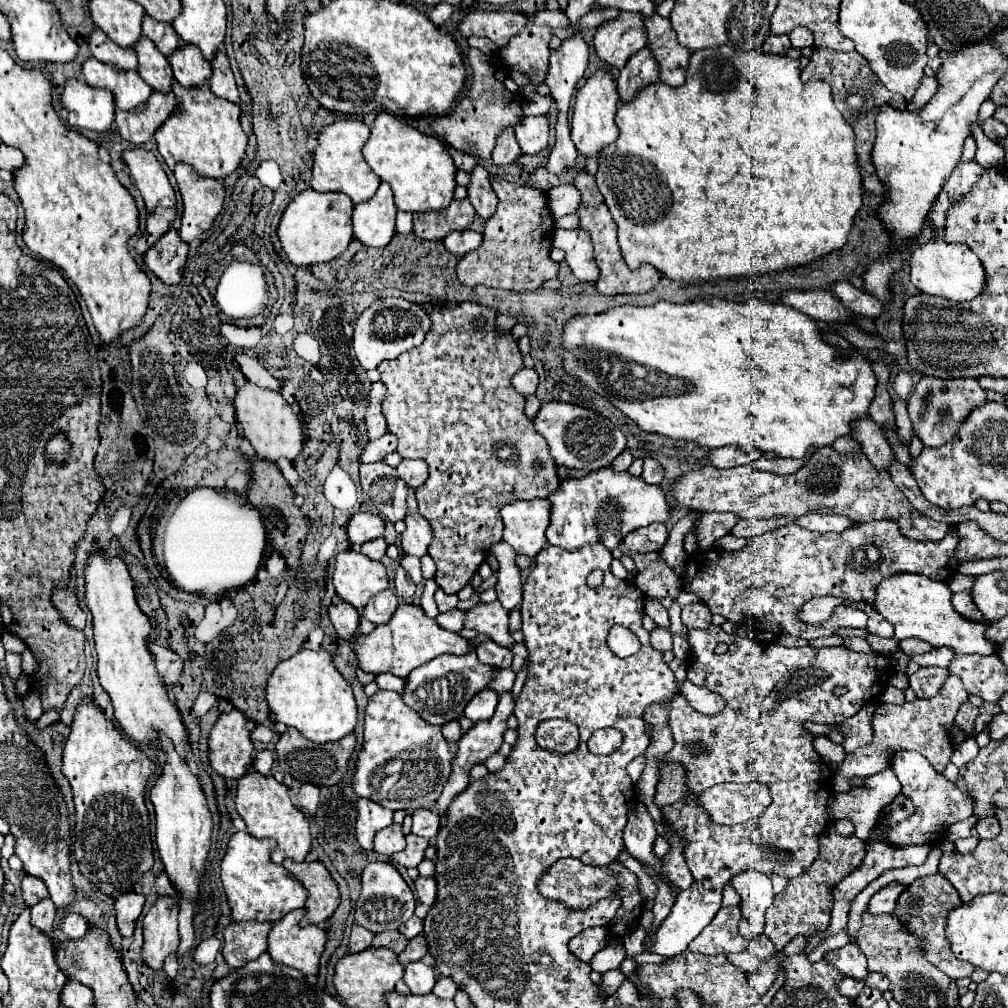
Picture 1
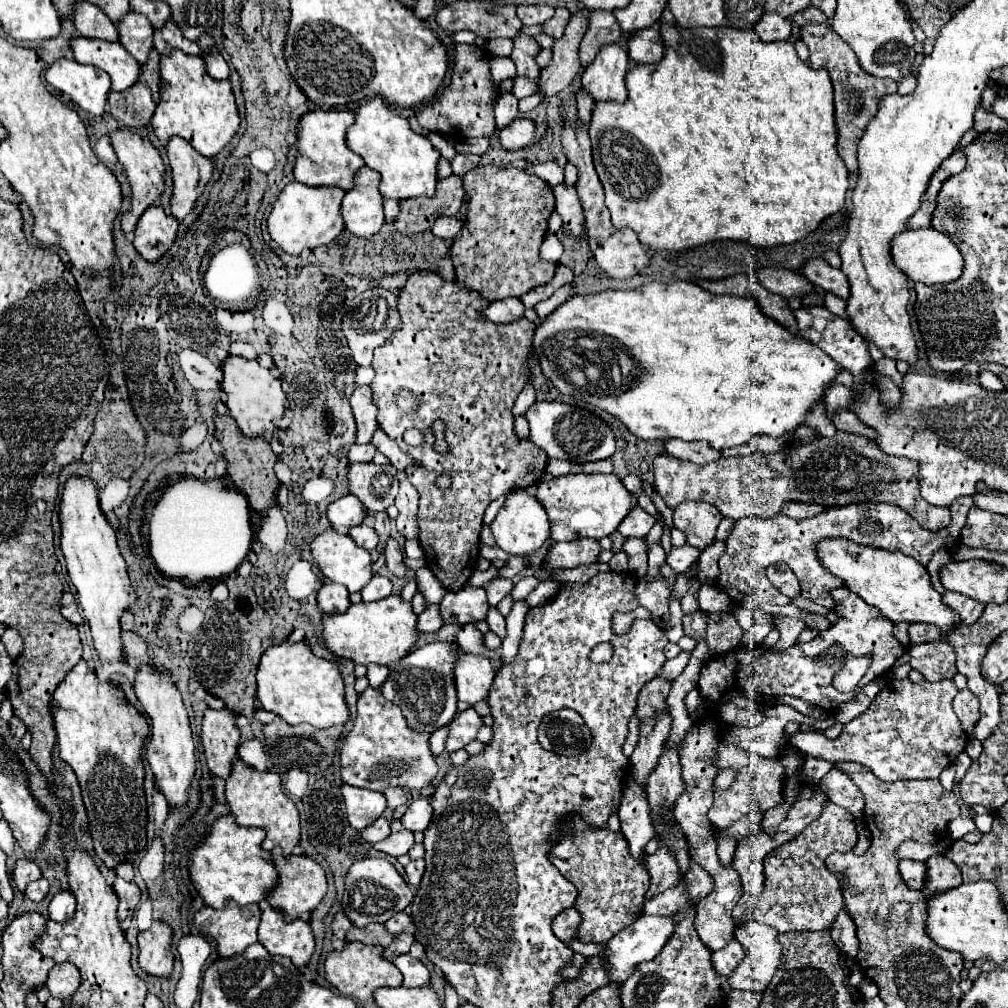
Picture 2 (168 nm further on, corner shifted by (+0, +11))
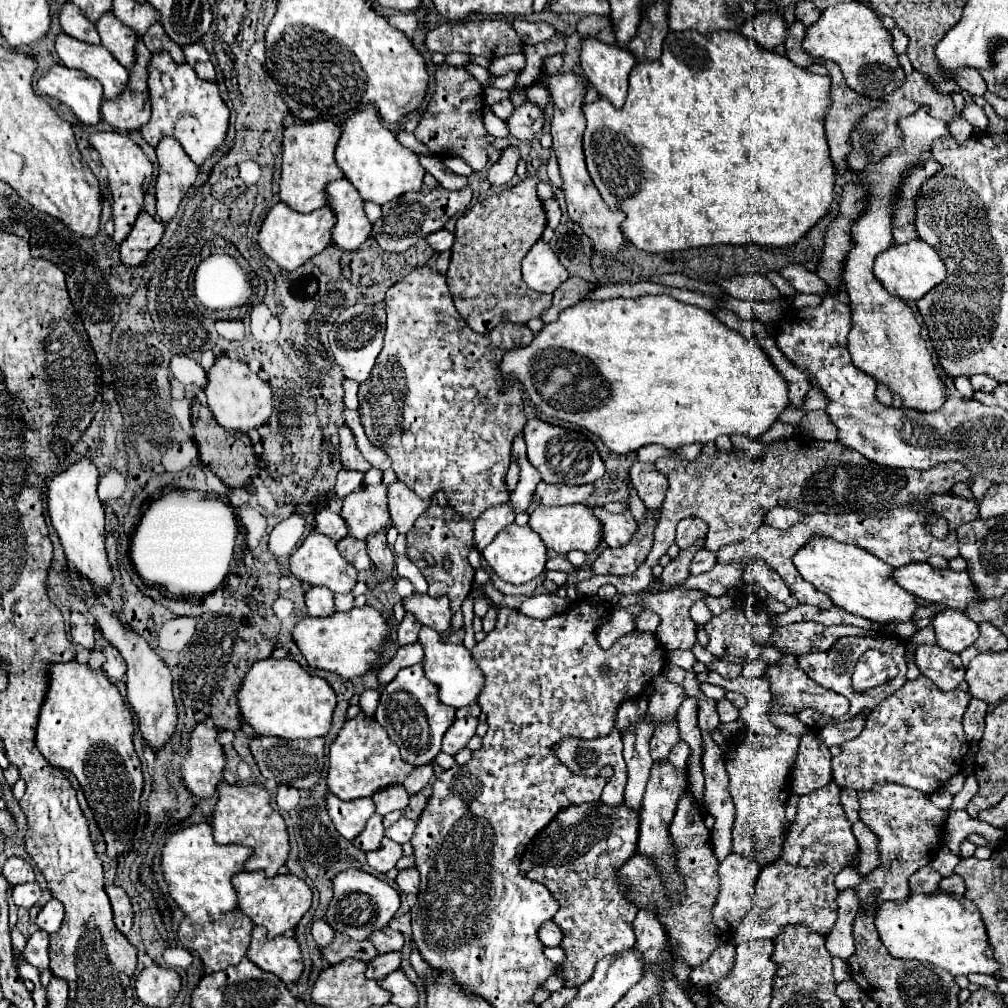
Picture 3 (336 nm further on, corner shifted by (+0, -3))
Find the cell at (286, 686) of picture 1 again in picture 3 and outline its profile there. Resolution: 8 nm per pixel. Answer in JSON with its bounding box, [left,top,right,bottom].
[237,658,337,740]

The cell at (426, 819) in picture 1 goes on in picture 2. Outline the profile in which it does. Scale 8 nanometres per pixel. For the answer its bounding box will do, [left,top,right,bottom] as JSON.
[401,798,433,832]

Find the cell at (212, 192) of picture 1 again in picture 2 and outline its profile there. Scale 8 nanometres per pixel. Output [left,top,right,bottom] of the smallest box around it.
[167,138,213,220]

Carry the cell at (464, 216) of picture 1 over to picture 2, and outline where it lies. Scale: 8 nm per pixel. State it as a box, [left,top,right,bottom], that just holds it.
[395,176,465,234]

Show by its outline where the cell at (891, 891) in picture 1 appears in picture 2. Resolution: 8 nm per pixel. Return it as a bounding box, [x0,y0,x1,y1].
[899,860,925,890]

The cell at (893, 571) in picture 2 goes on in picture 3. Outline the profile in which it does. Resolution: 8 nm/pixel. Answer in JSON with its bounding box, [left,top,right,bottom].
[793,536,917,622]

